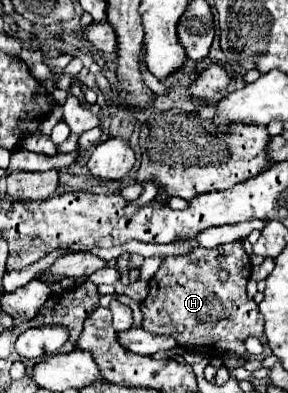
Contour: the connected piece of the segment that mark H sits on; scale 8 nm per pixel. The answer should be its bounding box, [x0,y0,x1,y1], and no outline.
[141,241,271,359]

